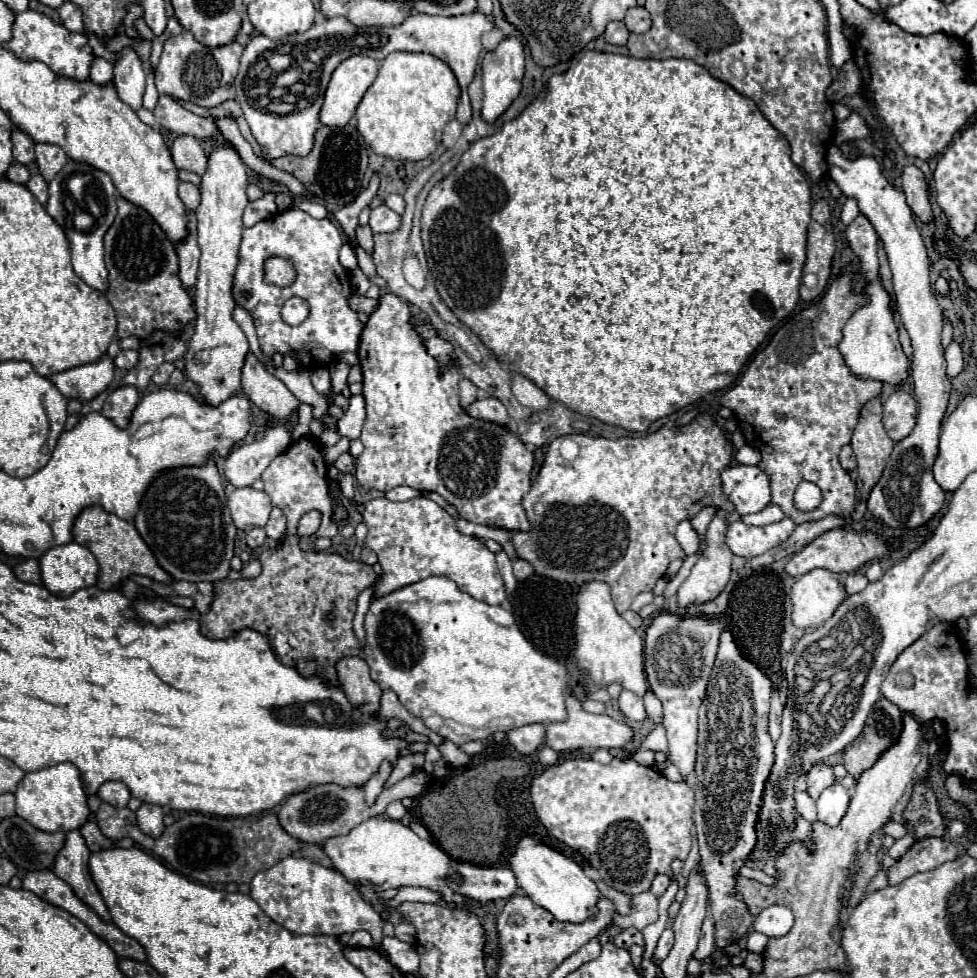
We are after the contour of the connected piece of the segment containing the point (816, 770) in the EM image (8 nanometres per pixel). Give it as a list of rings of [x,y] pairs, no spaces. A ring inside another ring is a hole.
[[[821,762],[821,764],[815,764],[809,774],[807,774],[807,784],[809,784],[809,790],[807,794],[811,798],[819,798],[819,794],[829,788],[831,784],[835,784],[835,774],[833,774],[833,766]]]

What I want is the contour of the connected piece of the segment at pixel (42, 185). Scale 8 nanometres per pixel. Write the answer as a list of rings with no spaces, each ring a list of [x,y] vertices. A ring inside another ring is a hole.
[[[35,174],[35,176],[31,176],[31,178],[29,178],[27,188],[33,192],[33,196],[35,196],[41,204],[45,204],[45,202],[47,202],[47,182],[45,182],[39,174]]]

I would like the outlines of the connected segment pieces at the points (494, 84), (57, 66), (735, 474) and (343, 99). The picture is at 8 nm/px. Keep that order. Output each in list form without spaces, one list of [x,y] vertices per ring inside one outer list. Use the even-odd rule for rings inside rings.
[[[517,36],[503,38],[495,50],[491,50],[483,56],[483,64],[481,64],[481,76],[483,76],[481,116],[483,116],[483,120],[495,122],[495,118],[501,116],[507,110],[507,106],[519,96],[523,72],[525,72],[525,48]]]
[[[25,10],[21,14],[15,14],[13,22],[13,36],[5,44],[19,60],[31,62],[39,60],[47,64],[55,74],[71,80],[85,82],[89,80],[89,66],[93,66],[93,48],[89,46],[89,40],[85,34],[73,34],[63,24],[55,24],[45,14],[35,10]]]
[[[733,464],[723,474],[723,492],[735,504],[735,510],[745,516],[759,512],[769,504],[769,476],[759,466]]]
[[[357,54],[343,60],[327,86],[323,108],[321,108],[321,124],[325,126],[347,126],[355,116],[355,110],[373,84],[377,76],[377,62],[369,56]]]

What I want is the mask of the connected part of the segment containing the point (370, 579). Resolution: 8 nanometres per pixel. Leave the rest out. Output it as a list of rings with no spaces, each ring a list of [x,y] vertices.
[[[299,530],[297,536],[287,536],[281,548],[263,550],[259,554],[263,570],[257,578],[219,580],[211,610],[201,616],[201,632],[207,638],[229,638],[241,628],[253,628],[271,640],[277,632],[291,632],[299,640],[299,648],[291,648],[281,662],[295,666],[303,676],[321,674],[335,684],[335,662],[341,656],[361,656],[363,652],[351,622],[357,596],[373,586],[377,574],[369,564],[349,562],[331,552],[303,552],[299,538],[307,534]]]

